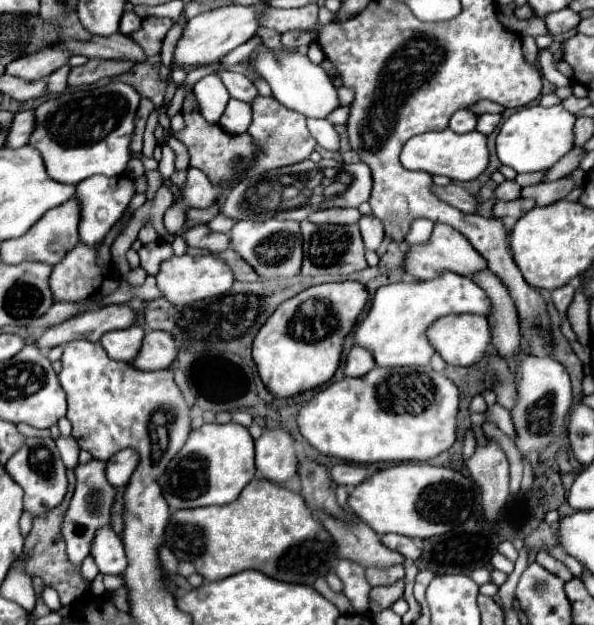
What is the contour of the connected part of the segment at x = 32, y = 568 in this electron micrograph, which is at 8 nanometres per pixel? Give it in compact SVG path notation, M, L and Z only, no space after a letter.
M67 471L67 477L69 477L69 491L67 491L67 495L65 495L65 501L63 501L59 507L55 507L51 513L47 513L45 519L43 519L43 517L41 517L41 519L35 519L31 533L29 533L27 539L25 539L23 553L21 553L19 559L17 559L19 563L23 563L27 575L31 575L31 577L37 577L37 575L39 575L39 579L43 581L43 587L53 587L53 589L59 593L61 605L71 605L71 603L75 603L75 601L81 599L81 597L87 593L87 589L89 589L89 585L81 579L79 569L75 569L75 567L69 563L67 553L65 553L65 541L63 541L63 537L61 537L61 521L63 521L63 517L65 517L65 511L67 511L67 507L69 507L69 501L71 501L71 497L73 497L73 491L75 491L75 475L73 475L73 471Z

